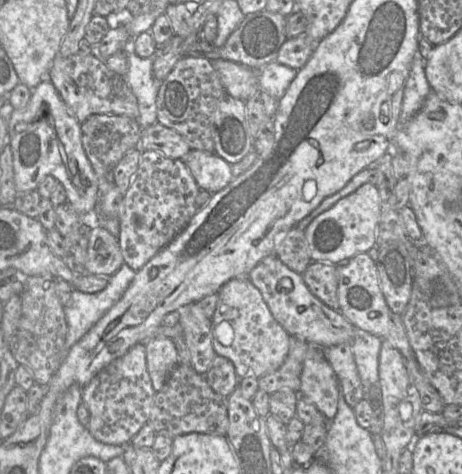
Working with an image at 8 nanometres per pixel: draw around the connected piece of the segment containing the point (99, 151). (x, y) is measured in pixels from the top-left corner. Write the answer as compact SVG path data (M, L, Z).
M92 114L81 123L82 145L98 180L99 198L100 193L106 193L115 184L114 170L119 161L127 152L138 148L140 131L137 120L125 115Z

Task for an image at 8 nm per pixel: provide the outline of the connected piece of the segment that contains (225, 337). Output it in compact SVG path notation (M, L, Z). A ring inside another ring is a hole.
M238 277L226 282L217 294L211 323L216 354L234 364L240 379L249 376L260 378L277 370L288 354L291 335L273 317L258 288L248 277Z

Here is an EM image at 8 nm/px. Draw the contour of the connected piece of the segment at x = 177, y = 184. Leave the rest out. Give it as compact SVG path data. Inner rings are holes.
M155 150L141 151L138 169L123 197L118 215L124 263L139 271L169 244L198 212L195 202L199 191L200 187L182 159L173 159Z

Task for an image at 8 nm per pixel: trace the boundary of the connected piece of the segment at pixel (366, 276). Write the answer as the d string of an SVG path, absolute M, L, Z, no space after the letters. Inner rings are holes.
M358 253L337 266L339 311L357 330L388 340L405 358L416 358L402 316L391 311L380 288L376 262L368 253Z

